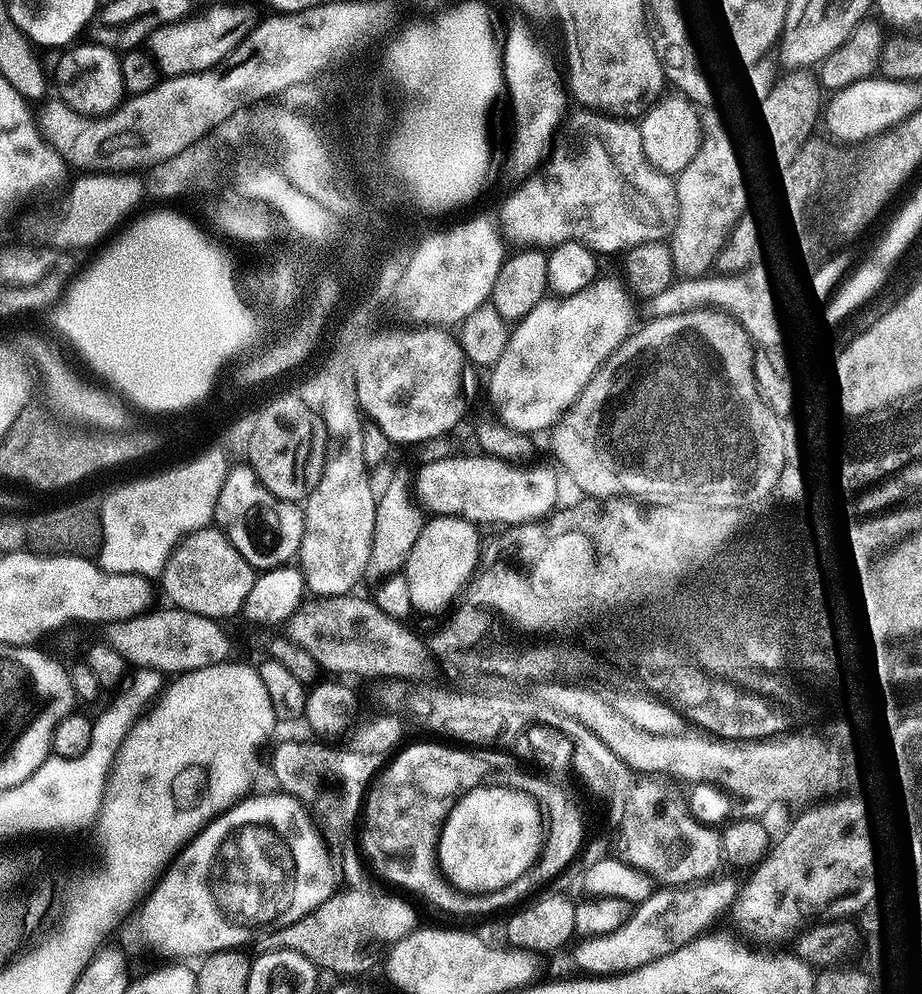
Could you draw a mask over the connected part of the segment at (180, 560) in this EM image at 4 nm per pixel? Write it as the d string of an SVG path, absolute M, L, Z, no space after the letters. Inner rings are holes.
M209 526L197 528L196 531L187 533L176 544L164 563L164 569L158 577L158 583L164 587L169 605L199 616L209 616L211 620L220 622L223 621L223 616L232 616L235 612L237 615L243 609L246 594L250 594L250 586L254 586L257 575L257 569L245 563L242 554L238 554L238 550L234 550L234 546L225 538L223 532L215 526Z

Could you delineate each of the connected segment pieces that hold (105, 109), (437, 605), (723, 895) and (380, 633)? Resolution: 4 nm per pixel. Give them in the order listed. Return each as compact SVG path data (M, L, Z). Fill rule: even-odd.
M83 43L69 47L63 53L65 56L57 62L54 92L56 88L55 95L62 103L81 116L107 116L120 107L126 96L124 75L120 72L121 57L113 49L103 48L101 44Z
M436 516L425 523L417 540L410 546L402 567L406 590L410 590L410 602L417 613L440 612L444 607L447 609L463 593L465 584L471 580L480 562L482 539L476 532L479 532L477 525L462 516Z
M709 879L679 888L661 887L632 909L627 922L610 934L591 936L579 941L576 964L581 973L603 978L646 966L701 935L716 916L731 907L738 891L737 881Z
M357 594L346 595L346 596L326 596L326 597L319 597L319 598L310 598L303 602L299 609L289 617L284 624L284 632L285 637L287 638L288 642L297 645L299 648L303 649L305 653L309 657L313 659L313 661L319 666L319 664L334 672L340 672L342 674L356 674L358 676L382 676L381 679L384 680L398 680L394 678L402 678L404 682L426 682L430 679L433 679L432 676L436 672L436 666L434 664L433 658L430 656L430 652L427 646L424 644L423 640L418 638L412 631L408 630L401 621L393 619L392 616L388 616L382 611L377 605L375 601L371 599L364 599L356 596Z

